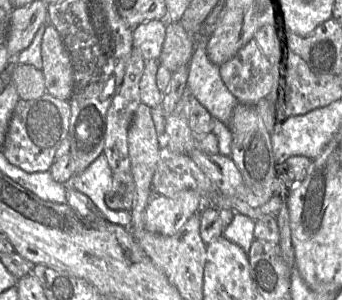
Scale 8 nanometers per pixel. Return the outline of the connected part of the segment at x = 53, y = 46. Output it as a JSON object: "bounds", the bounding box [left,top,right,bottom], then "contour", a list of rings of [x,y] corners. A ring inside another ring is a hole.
{"bounds":[41,22,73,101],"contour":[[[50,22],[42,38],[41,56],[46,92],[69,101],[73,91],[72,61],[59,32]]]}

